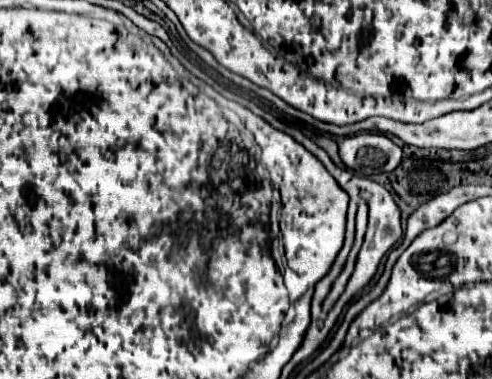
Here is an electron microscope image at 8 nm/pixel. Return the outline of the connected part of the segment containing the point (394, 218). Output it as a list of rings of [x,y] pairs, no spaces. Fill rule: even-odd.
[[[267,115],[265,119],[267,119],[273,127],[277,127],[277,129],[289,133],[289,135],[291,135],[295,141],[299,141],[309,153],[313,153],[313,155],[325,165],[325,169],[333,175],[333,179],[339,183],[339,187],[341,187],[343,191],[347,191],[349,197],[361,197],[361,195],[367,195],[367,205],[369,205],[369,223],[367,223],[365,241],[363,241],[363,247],[361,247],[361,251],[359,251],[359,257],[357,257],[357,263],[355,263],[355,271],[353,271],[353,275],[349,277],[349,283],[347,283],[343,295],[337,299],[337,303],[335,303],[333,309],[331,309],[331,313],[335,313],[335,317],[339,317],[341,315],[341,309],[344,309],[345,306],[349,304],[349,299],[351,299],[357,291],[361,291],[361,289],[371,281],[371,277],[375,275],[375,271],[377,271],[377,267],[379,267],[381,257],[383,257],[383,255],[385,255],[385,253],[387,253],[387,251],[389,251],[389,249],[401,239],[403,231],[401,231],[401,213],[399,213],[399,207],[395,205],[391,193],[389,193],[385,187],[381,187],[379,183],[375,183],[375,181],[371,181],[371,179],[357,177],[357,175],[353,175],[353,173],[347,171],[347,169],[339,169],[339,167],[329,159],[329,155],[327,155],[321,147],[317,147],[311,139],[307,139],[301,131],[297,131],[297,129],[293,129],[293,127],[285,125],[285,123],[281,123],[281,121],[275,119],[273,115]]]

